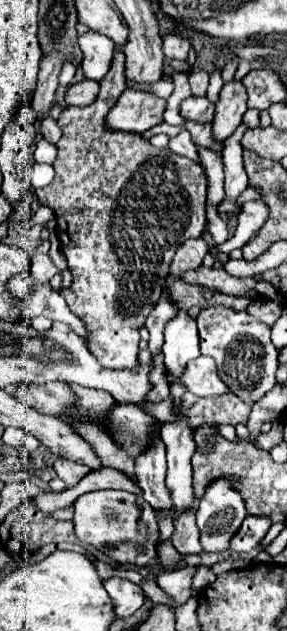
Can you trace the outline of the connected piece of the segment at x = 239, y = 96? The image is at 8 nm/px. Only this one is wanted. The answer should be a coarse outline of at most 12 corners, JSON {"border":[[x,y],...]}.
{"border":[[226,83],[216,103],[212,137],[222,143],[242,123],[246,89]]}

